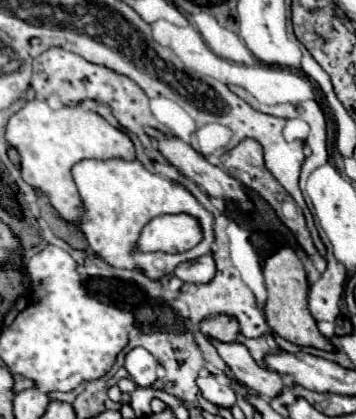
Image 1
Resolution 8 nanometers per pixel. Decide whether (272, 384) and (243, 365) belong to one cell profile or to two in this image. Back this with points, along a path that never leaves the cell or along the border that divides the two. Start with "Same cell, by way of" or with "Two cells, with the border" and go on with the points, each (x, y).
Same cell, by way of (270, 380)

